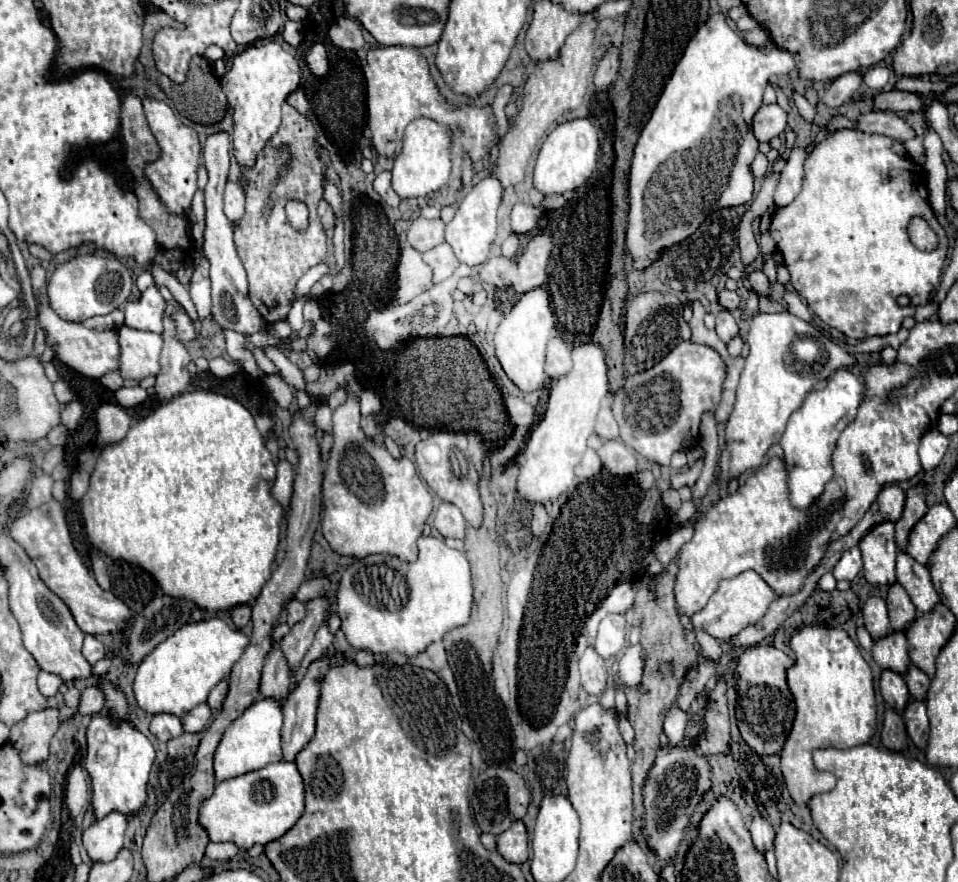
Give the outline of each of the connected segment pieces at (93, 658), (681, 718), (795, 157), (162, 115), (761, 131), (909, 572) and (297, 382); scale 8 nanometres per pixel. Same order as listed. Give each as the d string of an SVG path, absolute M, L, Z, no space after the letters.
M87 634L85 642L83 642L83 656L85 656L85 660L89 664L95 664L95 662L99 662L105 656L105 648L103 648L103 644L95 636Z
M677 706L671 708L671 712L665 718L665 736L669 740L669 746L681 744L685 740L685 712Z
M793 148L787 164L779 172L779 182L775 190L775 204L777 206L787 206L793 202L793 198L801 192L801 182L803 182L803 160L807 152L803 148Z
M146 98L143 101L147 122L161 148L159 158L145 166L145 178L151 182L155 194L159 196L159 200L163 202L169 214L187 218L191 212L193 194L197 190L197 168L199 168L199 154L201 154L197 132L193 128L187 128L164 101L155 98Z
M763 104L753 116L753 134L759 142L769 142L787 126L787 114L779 104Z
M897 550L895 572L897 572L899 584L909 594L917 612L921 612L921 614L931 612L931 608L935 608L935 604L939 604L939 594L935 592L935 588L931 584L929 570L923 564L919 564L917 560L913 560L903 550Z
M265 346L263 352L265 352L265 356L279 368L283 380L285 380L289 386L293 386L295 390L306 391L303 372L299 370L289 358L285 358L285 356L283 356L277 348L273 348L273 346Z

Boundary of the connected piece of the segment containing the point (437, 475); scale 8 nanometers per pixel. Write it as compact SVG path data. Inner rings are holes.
M431 432L427 440L419 442L415 448L415 460L419 466L421 476L425 478L427 486L443 500L455 504L465 520L479 528L483 522L483 504L479 502L479 476L471 464L471 458L467 456L467 438L465 434L453 434L453 432Z

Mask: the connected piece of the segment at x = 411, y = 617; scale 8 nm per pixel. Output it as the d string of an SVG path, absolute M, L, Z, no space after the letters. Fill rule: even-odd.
M433 536L419 538L419 558L411 564L401 562L389 554L375 554L355 560L339 582L337 592L337 614L341 616L341 630L347 642L357 650L371 650L373 654L399 652L403 656L421 654L431 642L441 640L445 632L465 626L469 622L473 606L471 570L465 554L449 548L445 540Z

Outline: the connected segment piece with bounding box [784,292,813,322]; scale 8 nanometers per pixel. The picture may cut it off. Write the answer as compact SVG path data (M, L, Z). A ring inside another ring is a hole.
M785 292L784 300L787 303L788 311L791 314L805 320L806 322L812 322L813 318L810 314L808 307L803 304L799 295L796 292Z

